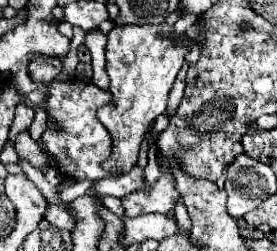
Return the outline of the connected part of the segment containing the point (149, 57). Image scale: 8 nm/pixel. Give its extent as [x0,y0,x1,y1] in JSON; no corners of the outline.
[98,24,188,178]

